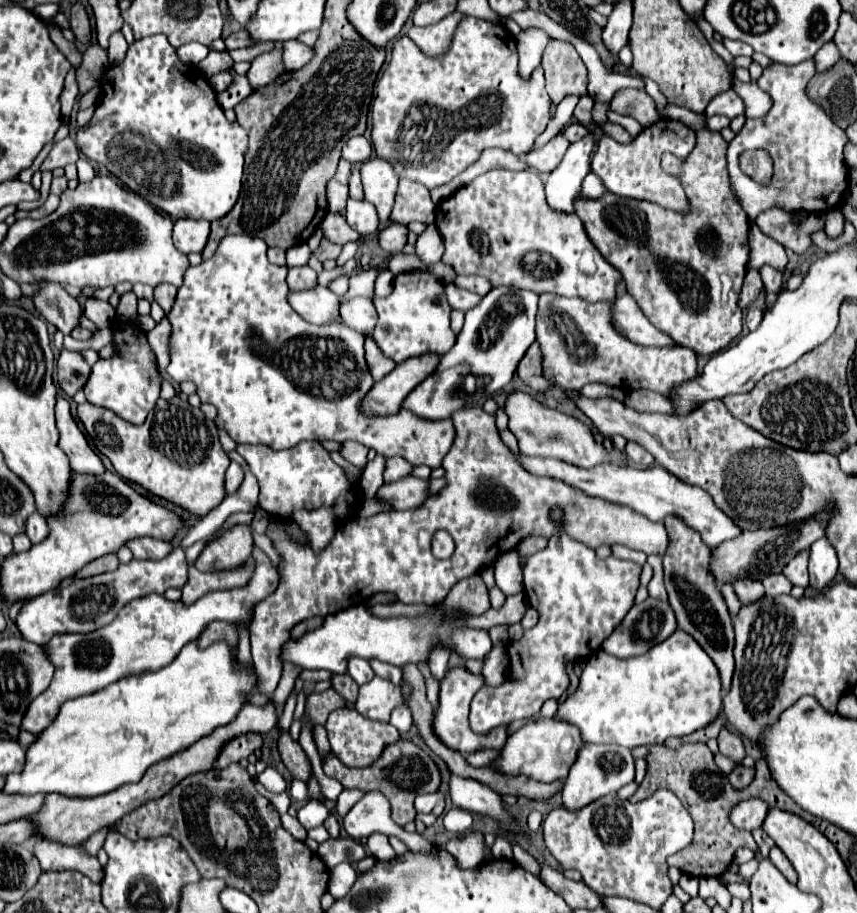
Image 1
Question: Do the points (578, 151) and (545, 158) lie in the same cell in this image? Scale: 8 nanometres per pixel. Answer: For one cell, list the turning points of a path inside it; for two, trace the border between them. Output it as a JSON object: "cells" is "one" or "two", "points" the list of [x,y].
{"cells":"two","points":[[543,176],[557,169],[557,166],[563,161],[570,143]]}

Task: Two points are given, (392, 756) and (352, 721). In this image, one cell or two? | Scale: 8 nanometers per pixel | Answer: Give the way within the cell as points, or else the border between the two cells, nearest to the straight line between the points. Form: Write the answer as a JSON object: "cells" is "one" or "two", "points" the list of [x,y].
{"cells":"two","points":[[332,751],[341,762],[345,763],[345,766],[349,768],[364,768],[370,766],[379,758],[385,746],[397,742],[402,735]]}

